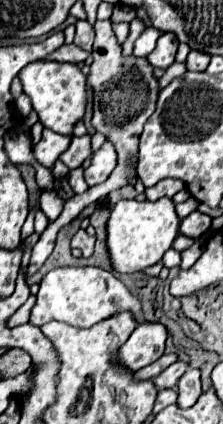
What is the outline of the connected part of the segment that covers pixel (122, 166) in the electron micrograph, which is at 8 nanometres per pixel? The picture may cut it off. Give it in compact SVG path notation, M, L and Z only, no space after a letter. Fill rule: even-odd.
M98 21L94 25L96 29L96 39L94 39L94 51L92 51L92 65L90 65L90 75L86 77L88 85L94 89L94 115L92 115L92 127L102 133L108 141L114 143L116 153L118 153L118 165L116 171L110 173L110 177L100 183L90 187L86 193L82 195L74 195L64 203L64 209L60 213L60 217L56 221L52 221L46 231L40 235L38 243L32 249L32 257L30 257L30 265L28 265L28 277L32 277L42 265L44 261L50 257L52 249L54 249L54 241L56 241L56 233L68 225L86 205L90 205L96 199L108 197L110 191L120 189L124 185L128 185L128 169L136 171L136 155L138 155L138 145L140 145L140 133L144 129L144 123L148 121L148 117L156 111L156 101L160 95L160 85L158 79L154 77L154 67L150 65L148 57L136 57L136 55L122 55L122 45L118 43L114 31L112 31L112 23L110 21Z

